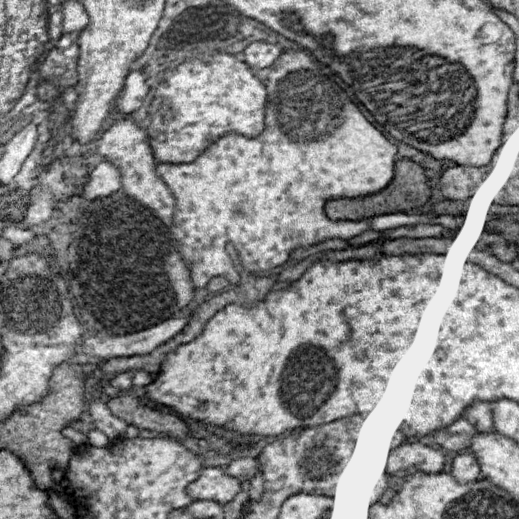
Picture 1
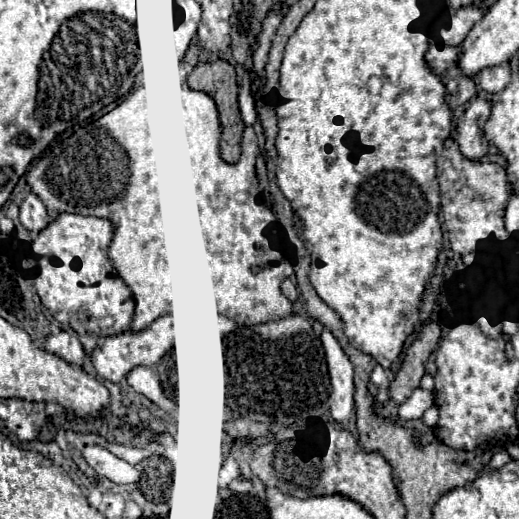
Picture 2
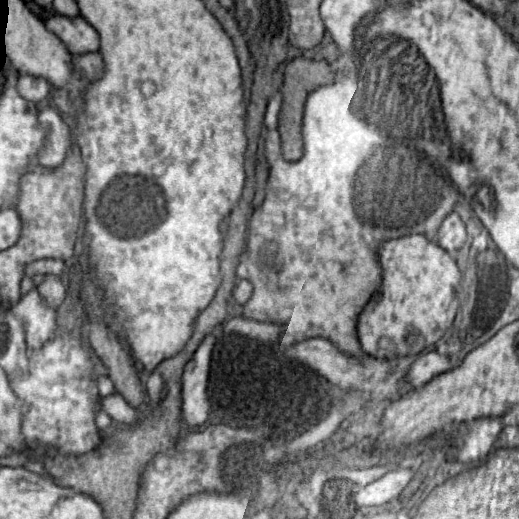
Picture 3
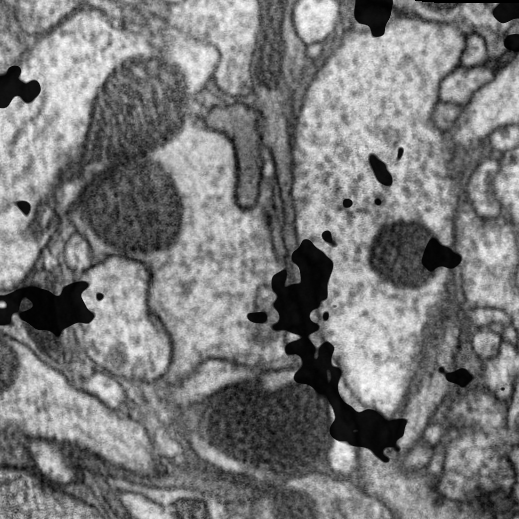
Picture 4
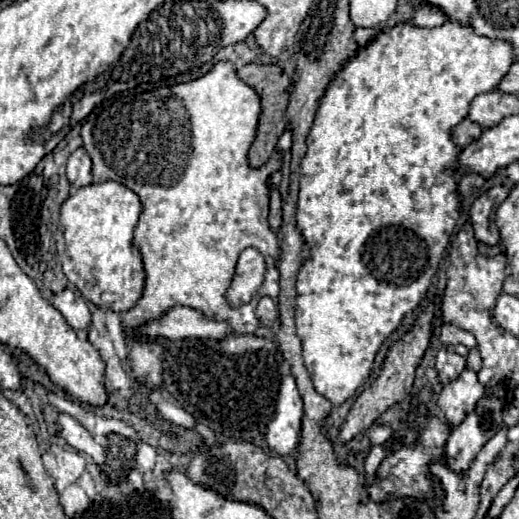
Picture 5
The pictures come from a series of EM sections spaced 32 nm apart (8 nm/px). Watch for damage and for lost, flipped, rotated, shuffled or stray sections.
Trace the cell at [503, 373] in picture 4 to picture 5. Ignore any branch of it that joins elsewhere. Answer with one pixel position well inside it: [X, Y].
[456, 400]

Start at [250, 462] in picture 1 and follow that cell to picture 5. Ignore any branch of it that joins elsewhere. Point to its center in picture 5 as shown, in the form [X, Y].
[449, 366]

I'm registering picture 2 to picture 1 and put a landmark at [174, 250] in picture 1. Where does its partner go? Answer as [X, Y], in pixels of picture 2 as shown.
[255, 325]

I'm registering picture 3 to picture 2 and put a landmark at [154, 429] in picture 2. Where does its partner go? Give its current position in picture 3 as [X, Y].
[338, 451]

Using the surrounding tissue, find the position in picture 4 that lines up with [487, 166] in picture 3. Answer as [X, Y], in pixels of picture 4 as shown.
[44, 186]

